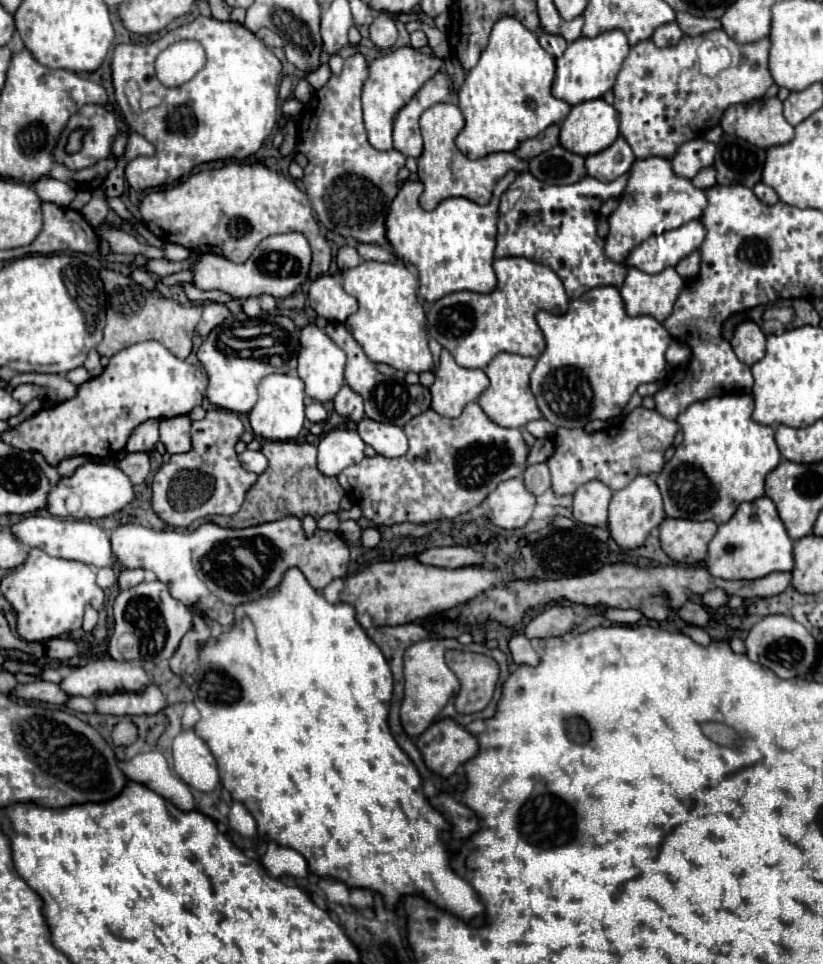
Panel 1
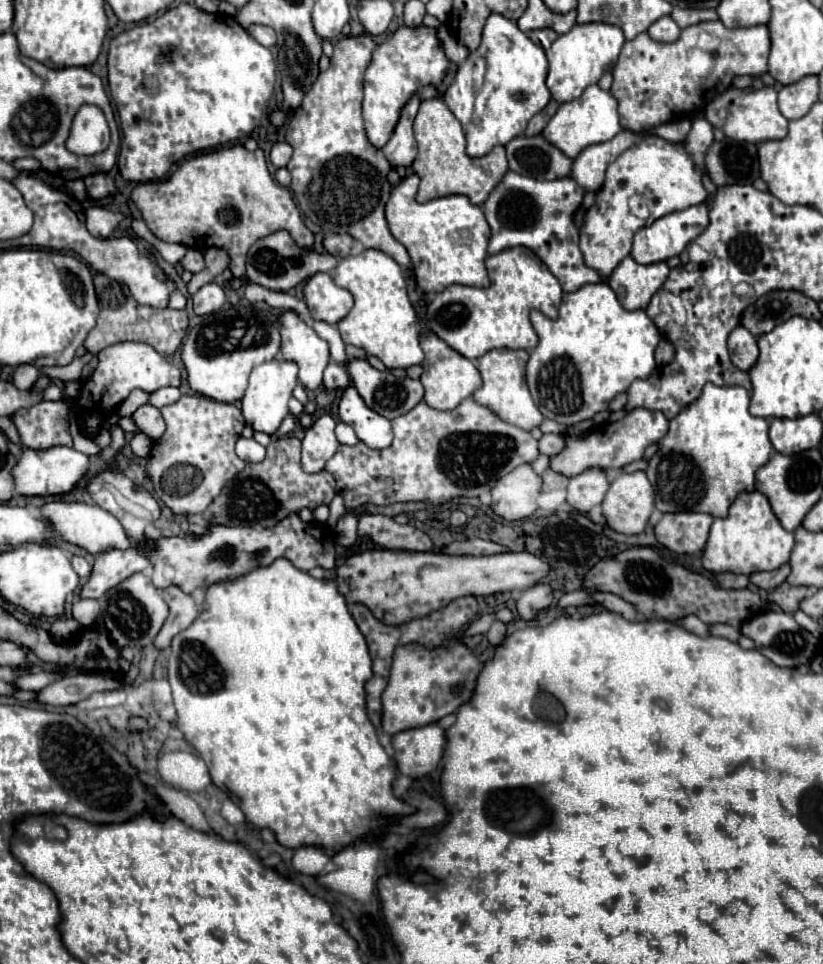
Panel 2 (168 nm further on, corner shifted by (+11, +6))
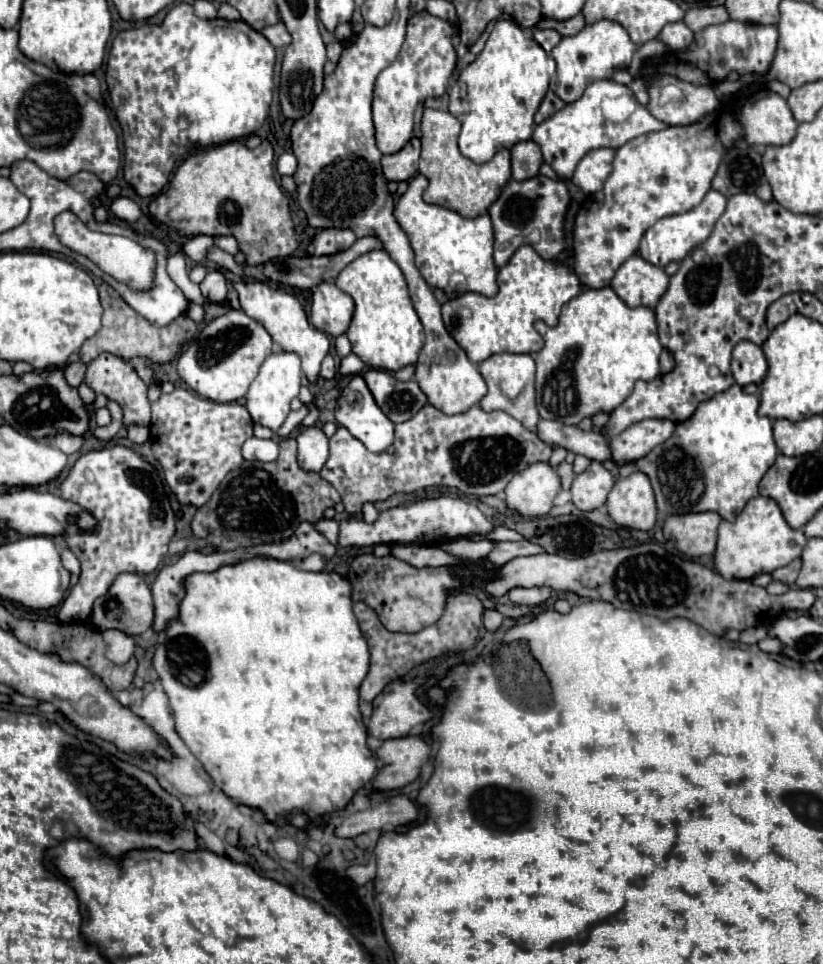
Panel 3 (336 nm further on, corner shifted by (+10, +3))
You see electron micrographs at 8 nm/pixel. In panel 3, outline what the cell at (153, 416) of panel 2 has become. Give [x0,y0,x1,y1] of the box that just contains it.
[84,354,150,428]

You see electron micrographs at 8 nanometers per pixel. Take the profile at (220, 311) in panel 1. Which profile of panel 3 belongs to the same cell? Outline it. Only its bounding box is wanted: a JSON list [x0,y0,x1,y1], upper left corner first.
[200,270,226,302]

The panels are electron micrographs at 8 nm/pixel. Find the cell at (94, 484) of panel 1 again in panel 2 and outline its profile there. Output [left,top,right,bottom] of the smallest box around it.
[11,445,89,495]

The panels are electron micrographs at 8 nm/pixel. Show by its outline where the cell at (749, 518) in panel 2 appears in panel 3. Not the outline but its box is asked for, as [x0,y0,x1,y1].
[714,496,806,580]

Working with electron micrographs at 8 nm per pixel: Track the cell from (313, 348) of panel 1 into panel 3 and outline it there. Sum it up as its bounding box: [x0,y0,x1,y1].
[220,270,330,384]

